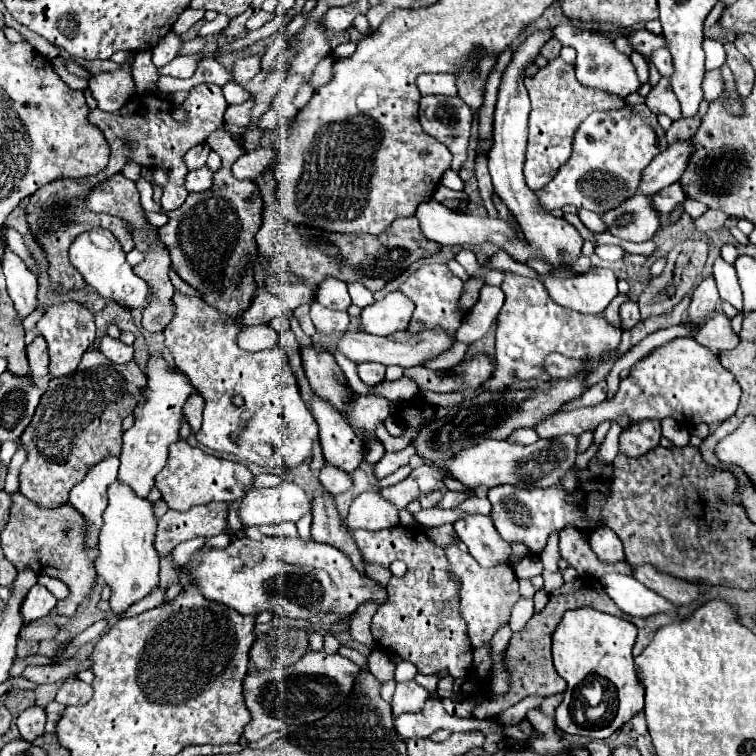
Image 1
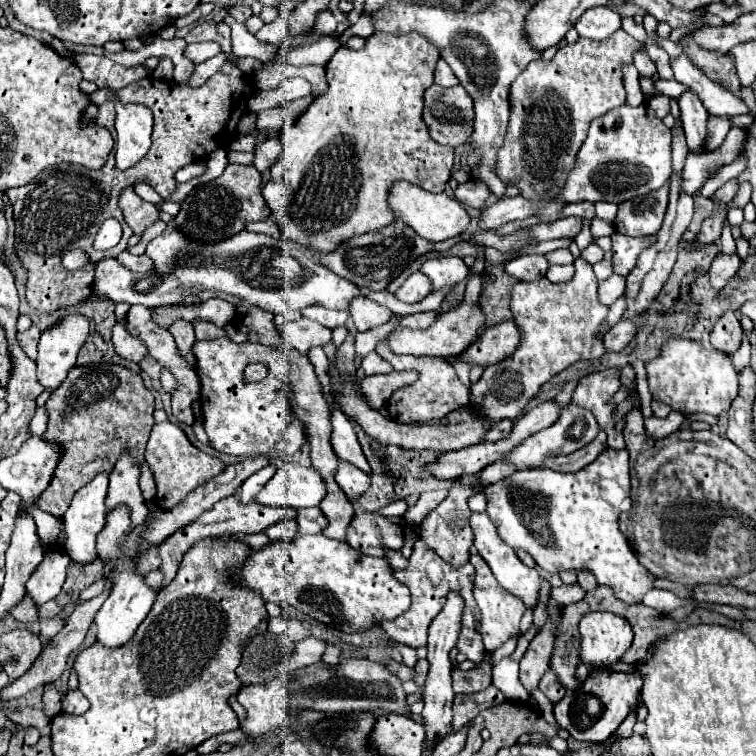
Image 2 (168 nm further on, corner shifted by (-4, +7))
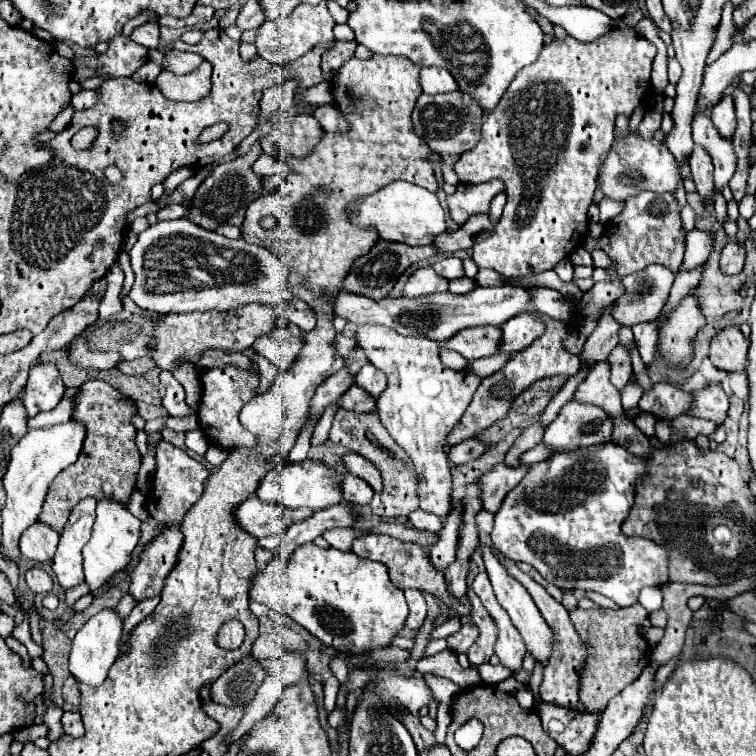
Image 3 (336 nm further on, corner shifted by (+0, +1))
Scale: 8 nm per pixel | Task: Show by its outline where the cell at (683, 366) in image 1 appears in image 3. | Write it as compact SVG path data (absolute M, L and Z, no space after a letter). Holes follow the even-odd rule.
M711 383L709 389L693 393L693 407L689 413L717 421L717 425L721 425L723 419L727 417L727 409L729 397L723 393L719 383Z

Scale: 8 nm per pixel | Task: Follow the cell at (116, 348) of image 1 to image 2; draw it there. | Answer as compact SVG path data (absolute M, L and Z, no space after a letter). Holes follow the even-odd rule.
M123 321L113 327L113 347L115 347L117 355L121 355L123 359L127 359L131 363L139 363L147 355L145 345L125 331Z

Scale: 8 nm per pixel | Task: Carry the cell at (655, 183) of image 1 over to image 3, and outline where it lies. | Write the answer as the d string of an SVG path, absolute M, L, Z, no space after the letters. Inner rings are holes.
M725 95L725 97L713 107L711 119L713 119L717 131L719 131L725 139L731 139L731 137L733 137L735 127L737 127L737 117L735 117L735 101L733 101L731 95Z

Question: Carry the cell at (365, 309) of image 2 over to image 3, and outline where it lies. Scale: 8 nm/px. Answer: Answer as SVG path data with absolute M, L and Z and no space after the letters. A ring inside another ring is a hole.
M359 327L357 337L359 337L359 347L365 351L367 359L369 359L379 371L383 371L383 373L387 375L387 389L383 391L383 395L381 395L379 401L377 401L377 411L379 411L379 417L381 417L383 425L387 427L389 435L391 435L391 437L393 437L393 439L395 439L395 441L407 451L407 455L413 459L413 465L415 465L415 471L417 471L417 491L419 491L417 495L419 495L419 507L421 507L423 511L427 511L427 513L437 515L441 521L445 521L445 517L449 515L451 505L453 505L453 501L451 501L451 473L449 473L449 463L447 463L447 447L443 445L443 443L445 443L445 435L455 427L455 423L457 423L457 421L461 419L461 415L465 413L465 409L467 409L467 405L471 403L471 397L473 397L475 389L479 387L481 379L473 373L473 367L471 367L469 363L467 363L463 369L449 369L449 367L445 367L445 365L441 363L441 359L439 359L439 343L435 343L435 341L395 335L395 331L387 331L387 327Z

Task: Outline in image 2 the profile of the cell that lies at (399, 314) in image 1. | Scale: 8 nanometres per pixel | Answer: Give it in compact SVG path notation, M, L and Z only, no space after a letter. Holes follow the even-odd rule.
M419 271L405 279L405 283L395 291L395 297L403 303L417 303L431 293L431 283Z

